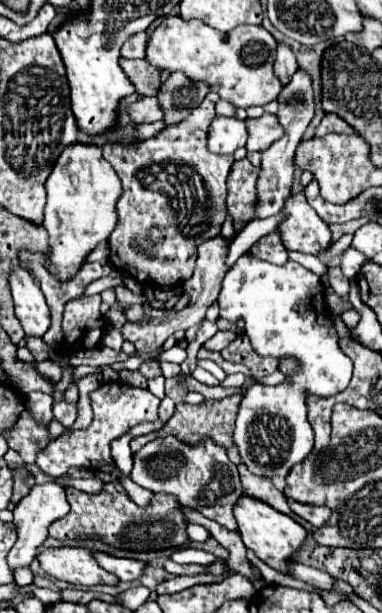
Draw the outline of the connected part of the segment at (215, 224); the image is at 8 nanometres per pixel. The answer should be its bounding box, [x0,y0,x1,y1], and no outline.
[103,99,235,283]

